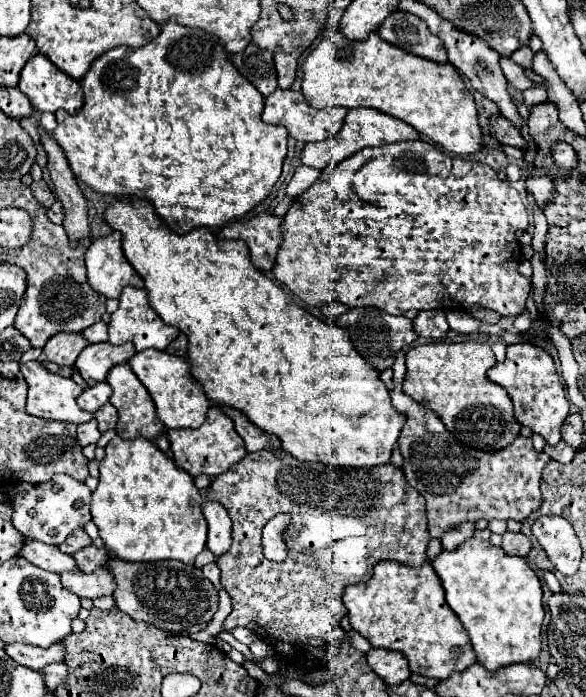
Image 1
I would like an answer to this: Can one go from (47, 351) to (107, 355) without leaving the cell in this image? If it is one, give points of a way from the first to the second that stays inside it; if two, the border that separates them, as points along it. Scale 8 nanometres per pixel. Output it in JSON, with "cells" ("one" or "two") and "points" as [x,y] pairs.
{"cells":"two","points":[[74,367],[74,364],[76,363],[76,360],[78,359],[80,352],[84,350],[86,343]]}

